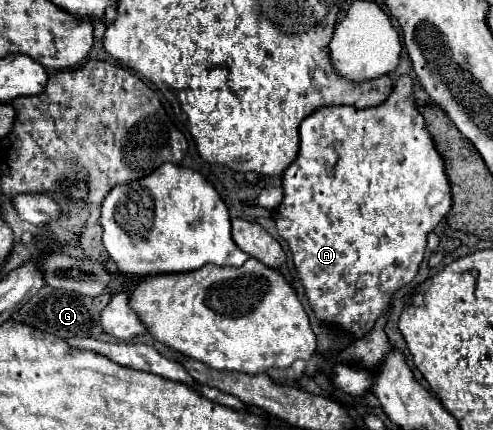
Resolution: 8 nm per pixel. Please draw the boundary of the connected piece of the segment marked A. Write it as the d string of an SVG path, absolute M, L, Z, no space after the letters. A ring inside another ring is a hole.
M402 75L396 81L394 93L378 107L368 107L368 109L356 109L356 107L324 107L310 117L306 117L300 125L300 151L296 161L284 171L282 179L282 189L284 189L284 199L282 203L272 211L272 221L276 223L276 229L280 237L288 243L288 249L292 253L292 261L296 267L296 273L300 277L300 283L304 287L306 299L320 323L330 325L336 331L342 331L350 335L354 341L364 337L376 323L378 317L382 317L388 307L392 295L410 283L414 275L418 273L418 267L422 263L424 251L426 251L426 235L442 221L442 217L450 211L450 185L448 177L444 173L444 161L440 161L440 153L436 153L436 147L432 145L432 137L424 129L424 121L416 109L416 103L412 99L412 81L410 77Z

